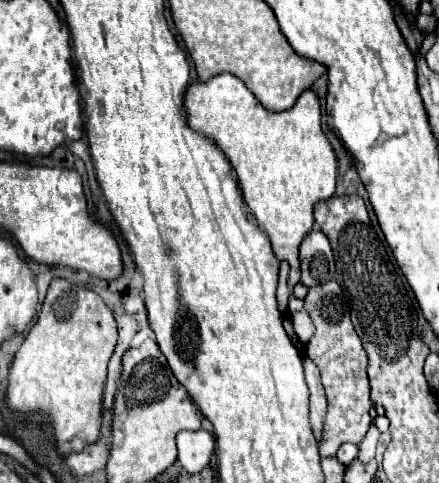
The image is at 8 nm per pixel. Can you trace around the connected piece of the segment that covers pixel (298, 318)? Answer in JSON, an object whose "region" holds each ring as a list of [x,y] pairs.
{"region":[[[304,309],[292,313],[292,325],[294,325],[294,331],[296,331],[300,343],[308,343],[308,339],[312,337],[312,331],[314,331],[314,323],[312,323],[310,315]]]}

